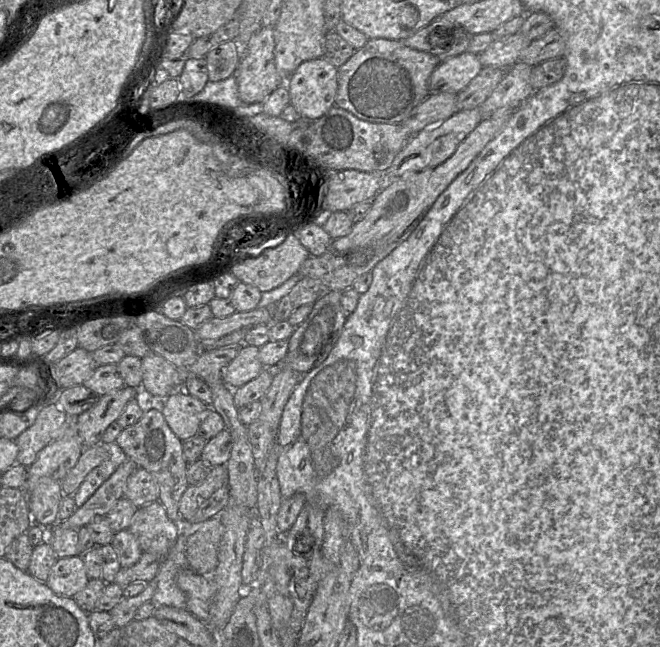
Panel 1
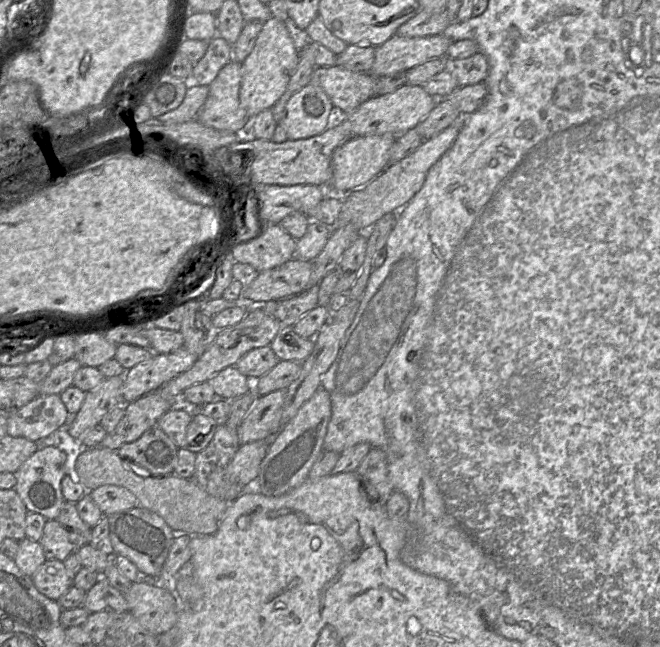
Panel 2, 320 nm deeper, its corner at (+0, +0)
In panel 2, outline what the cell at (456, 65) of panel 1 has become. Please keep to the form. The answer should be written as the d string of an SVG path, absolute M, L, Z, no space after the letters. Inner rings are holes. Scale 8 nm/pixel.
M405 84L396 91L375 95L349 114L340 114L337 119L346 119L351 124L354 136L383 134L399 135L415 128L437 104L437 99L428 94L422 85Z

